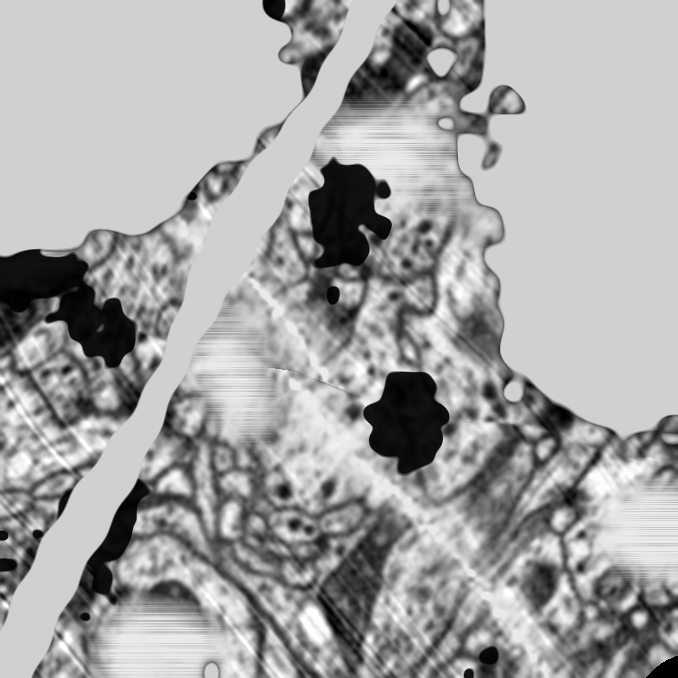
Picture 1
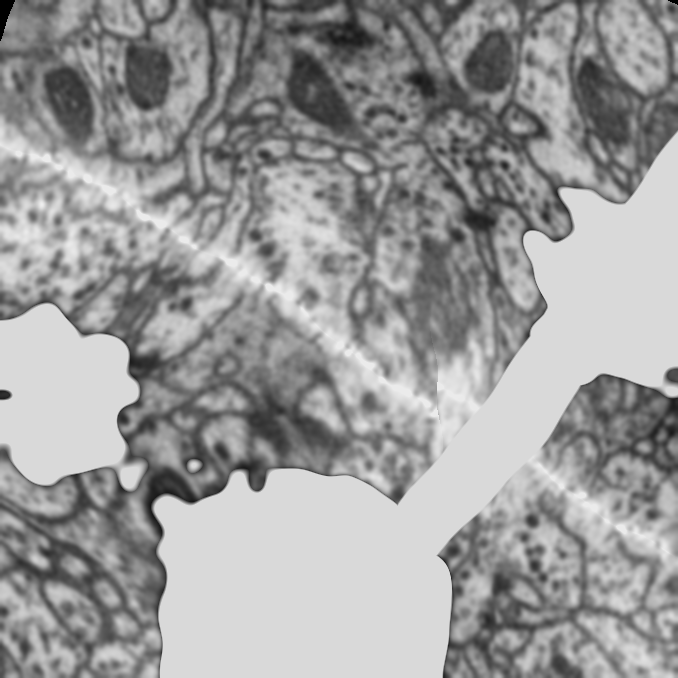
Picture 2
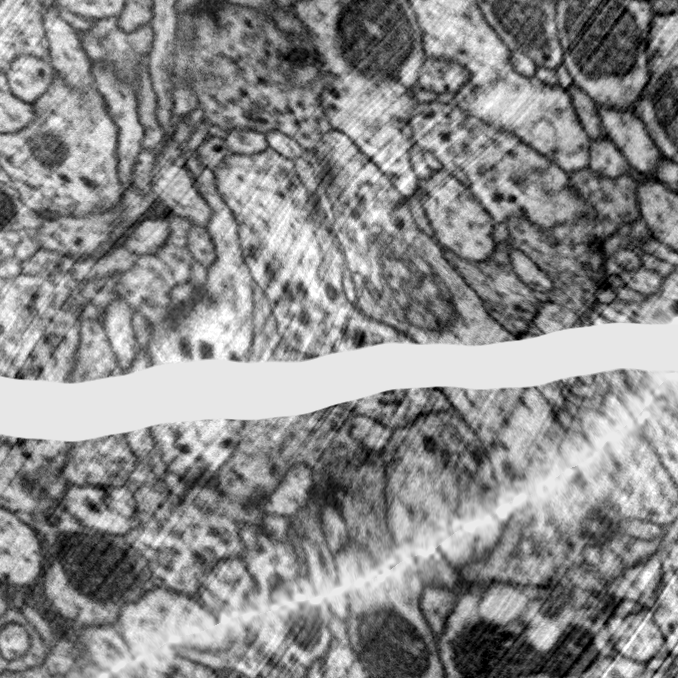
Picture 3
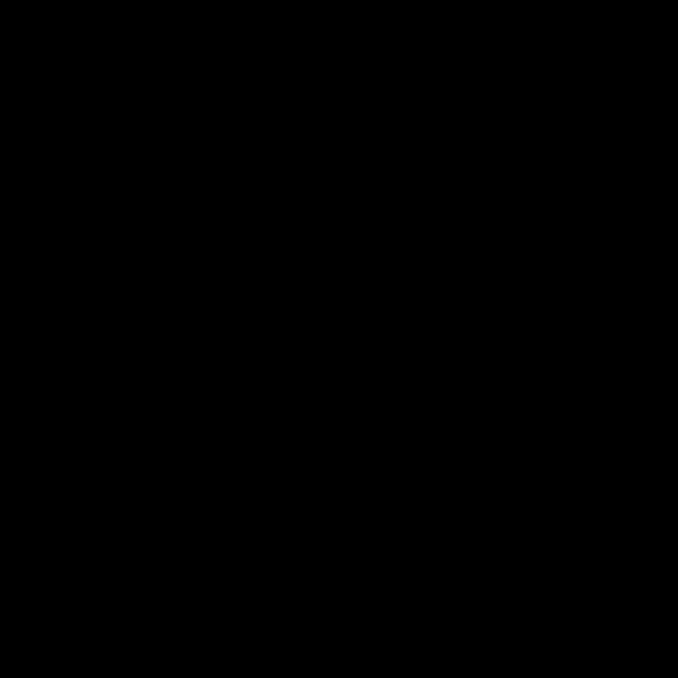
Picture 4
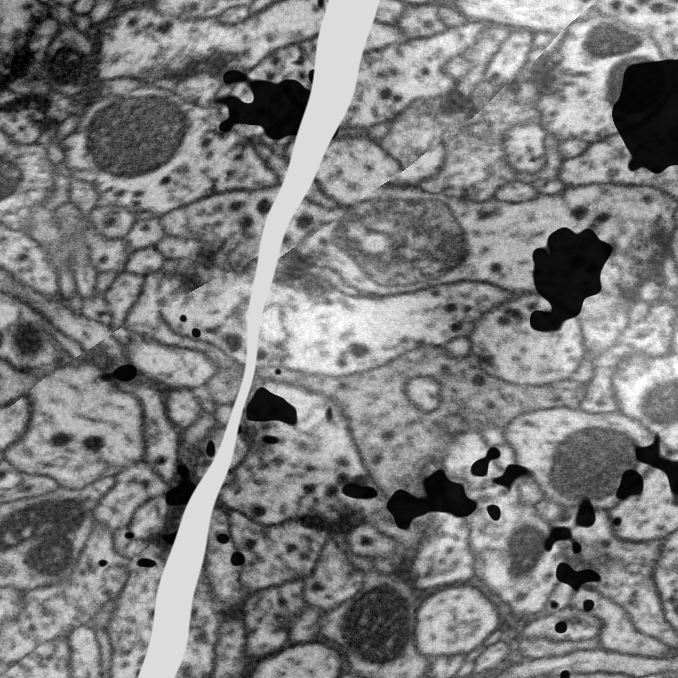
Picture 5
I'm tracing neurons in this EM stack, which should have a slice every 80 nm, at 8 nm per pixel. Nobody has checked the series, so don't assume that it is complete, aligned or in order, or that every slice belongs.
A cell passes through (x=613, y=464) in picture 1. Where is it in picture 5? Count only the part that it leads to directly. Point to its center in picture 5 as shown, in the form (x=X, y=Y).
(x=135, y=42)

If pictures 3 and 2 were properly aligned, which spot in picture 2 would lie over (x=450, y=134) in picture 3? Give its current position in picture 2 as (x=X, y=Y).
(x=524, y=179)

